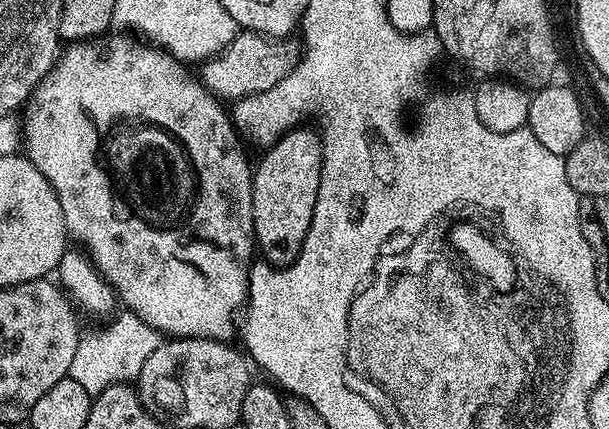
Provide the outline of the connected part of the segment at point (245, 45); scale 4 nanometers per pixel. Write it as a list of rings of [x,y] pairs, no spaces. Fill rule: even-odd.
[[[242,29],[231,40],[231,44],[227,44],[227,48],[223,48],[221,53],[208,59],[200,67],[199,77],[217,98],[247,98],[251,94],[262,94],[275,88],[279,80],[283,80],[292,72],[302,53],[302,43],[296,37],[274,36],[261,34],[258,30]]]

